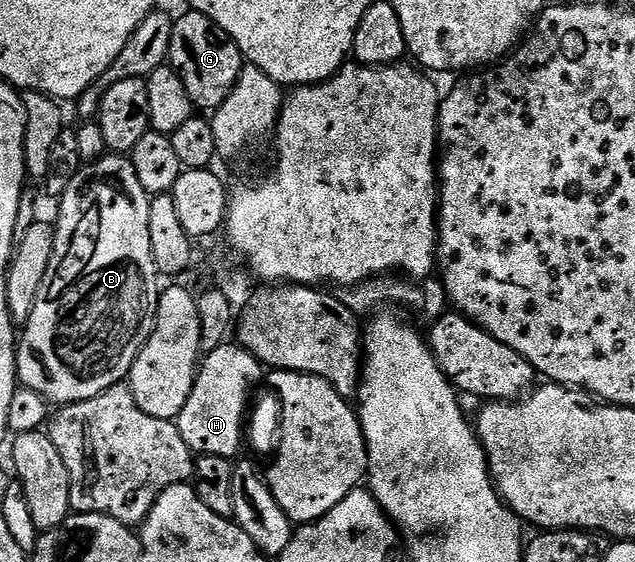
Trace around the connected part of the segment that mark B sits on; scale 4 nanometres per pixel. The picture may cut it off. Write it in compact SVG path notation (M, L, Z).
M106 155L86 164L77 172L75 179L67 187L65 194L59 198L61 205L57 209L55 220L55 251L51 255L51 267L47 267L47 275L43 279L43 287L39 291L39 299L35 299L35 311L31 311L29 322L19 333L17 343L17 379L24 388L43 395L46 401L57 407L74 405L87 399L95 399L99 394L107 392L115 385L122 384L128 378L131 367L139 355L139 351L147 343L157 318L157 304L161 298L162 286L157 285L159 274L155 267L155 255L151 251L151 227L149 226L150 194L143 191L139 184L139 175L135 175L132 160L125 155Z

